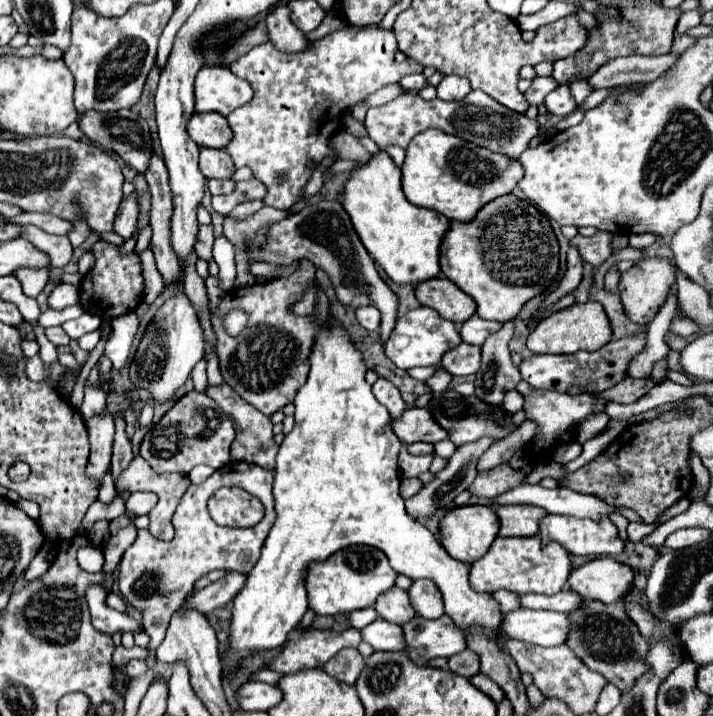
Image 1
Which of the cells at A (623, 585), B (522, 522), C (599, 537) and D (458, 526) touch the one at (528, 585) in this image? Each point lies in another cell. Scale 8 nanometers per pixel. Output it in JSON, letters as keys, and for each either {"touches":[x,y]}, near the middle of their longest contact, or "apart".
{"A":{"touches":[568,578]},"B":{"touches":[517,536]},"C":{"touches":[553,542]},"D":{"touches":[486,551]}}

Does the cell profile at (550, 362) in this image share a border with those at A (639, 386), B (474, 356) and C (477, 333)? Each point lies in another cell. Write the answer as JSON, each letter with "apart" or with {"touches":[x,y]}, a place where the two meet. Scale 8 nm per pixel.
{"A":{"touches":[612,386]},"B":"apart","C":"apart"}

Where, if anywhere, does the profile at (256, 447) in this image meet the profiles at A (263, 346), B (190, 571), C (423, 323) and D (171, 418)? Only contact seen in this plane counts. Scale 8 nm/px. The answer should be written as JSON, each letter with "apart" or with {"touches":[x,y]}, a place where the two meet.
{"A":{"touches":[244,399]},"B":{"touches":[252,463]},"C":"apart","D":{"touches":[229,417]}}

